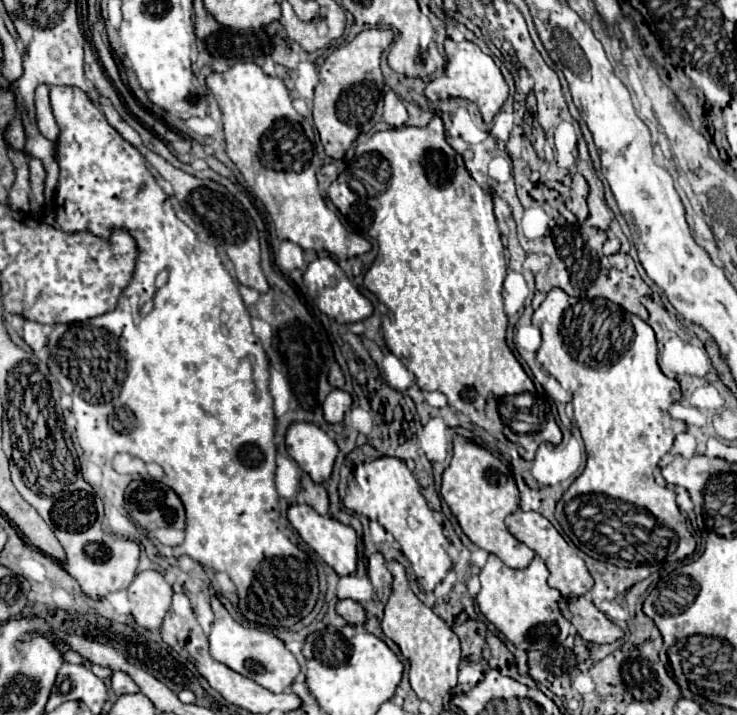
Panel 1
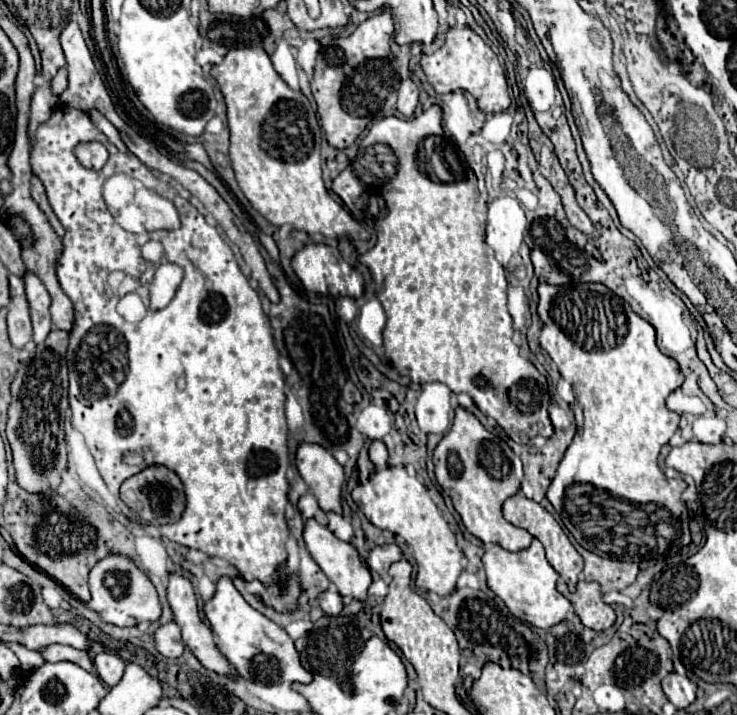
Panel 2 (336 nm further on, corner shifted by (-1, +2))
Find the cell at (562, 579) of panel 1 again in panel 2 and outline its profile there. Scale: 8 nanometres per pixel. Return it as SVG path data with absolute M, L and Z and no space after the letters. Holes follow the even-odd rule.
M516 494L516 496L510 496L510 498L504 502L502 512L504 512L504 518L506 518L510 524L528 530L534 538L538 538L538 540L544 544L548 562L550 562L552 568L566 580L570 592L574 592L574 590L576 590L576 582L578 582L578 574L582 572L582 566L584 566L584 560L582 560L582 556L576 552L576 548L574 548L572 542L568 540L568 536L564 534L564 530L560 528L560 524L554 520L554 516L552 516L550 512L546 512L538 502L526 498L526 496L518 496L518 494Z

